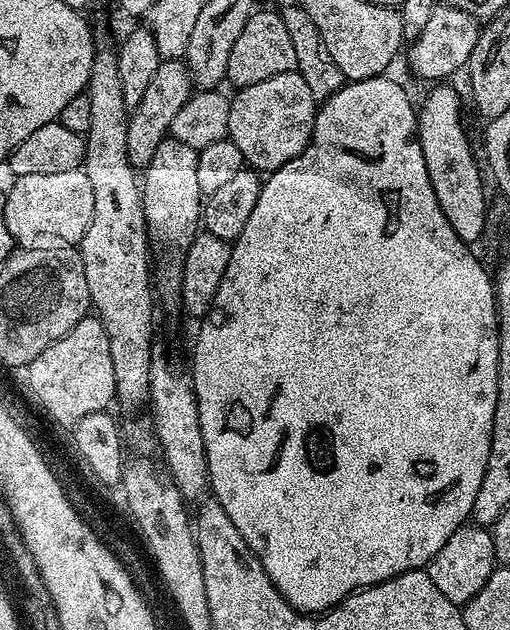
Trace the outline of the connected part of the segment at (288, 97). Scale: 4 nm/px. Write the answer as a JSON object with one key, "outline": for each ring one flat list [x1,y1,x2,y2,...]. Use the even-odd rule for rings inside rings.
{"outline":[[296,72,271,76,259,84,240,87,229,104,227,138,242,152,244,161,258,172,272,172,295,160,307,148,319,109,307,80]]}

